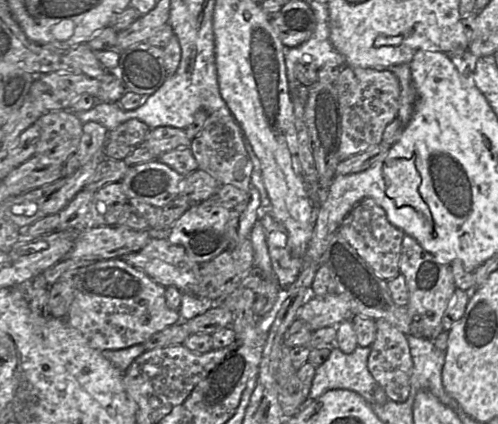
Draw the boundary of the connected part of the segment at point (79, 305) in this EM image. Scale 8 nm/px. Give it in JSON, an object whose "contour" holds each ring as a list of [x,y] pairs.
{"contour":[[[123,259],[101,260],[80,269],[74,276],[74,298],[67,323],[77,329],[89,345],[99,351],[124,349],[143,344],[153,334],[181,321],[179,312],[169,309],[165,302],[165,287],[154,282],[143,271]]]}

